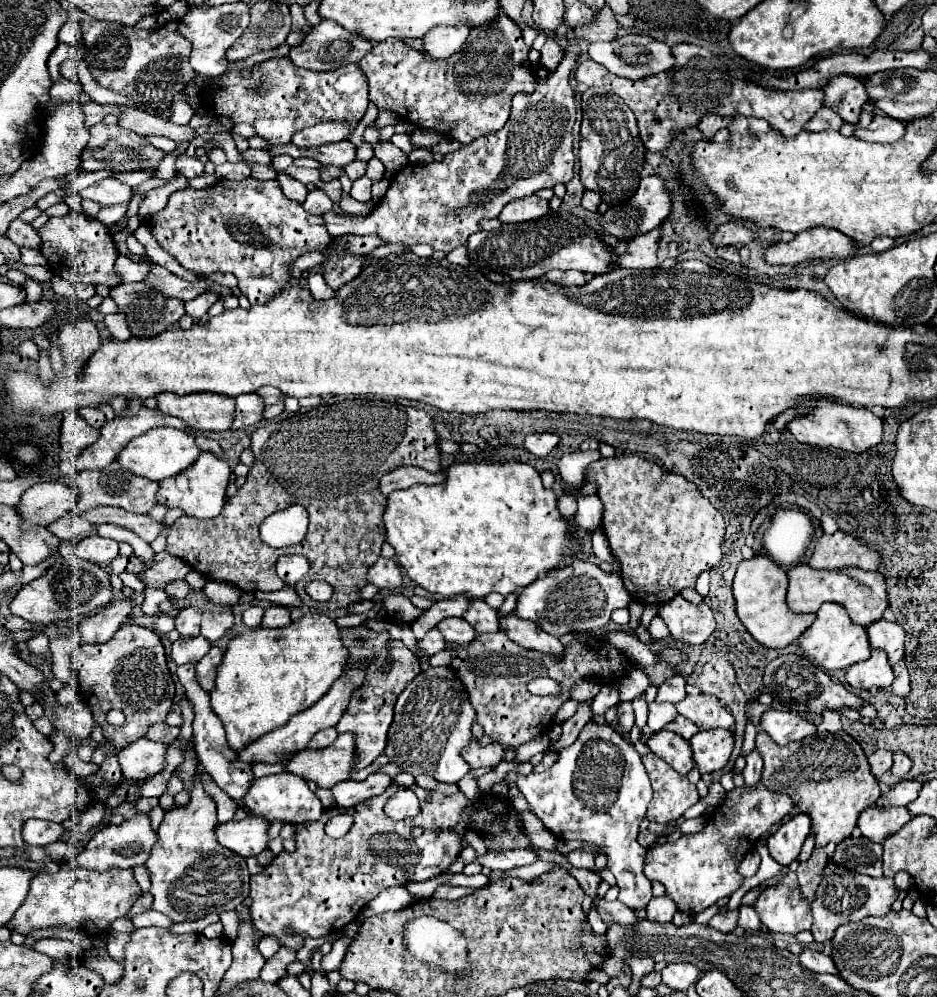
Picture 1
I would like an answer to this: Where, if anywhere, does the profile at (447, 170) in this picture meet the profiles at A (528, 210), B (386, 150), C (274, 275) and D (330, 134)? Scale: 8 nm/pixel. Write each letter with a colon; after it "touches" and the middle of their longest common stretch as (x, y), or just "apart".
A: touches (512, 200)
B: touches (401, 167)
C: touches (326, 227)
D: apart

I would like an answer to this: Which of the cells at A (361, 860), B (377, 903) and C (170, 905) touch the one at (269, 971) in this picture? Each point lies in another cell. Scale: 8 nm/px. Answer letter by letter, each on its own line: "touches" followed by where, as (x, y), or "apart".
A: touches (288, 947)
B: apart
C: apart

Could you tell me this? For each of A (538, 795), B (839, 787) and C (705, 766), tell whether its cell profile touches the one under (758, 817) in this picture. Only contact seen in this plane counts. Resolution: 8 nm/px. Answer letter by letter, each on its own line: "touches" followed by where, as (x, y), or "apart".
A: touches (643, 865)
B: touches (778, 793)
C: apart

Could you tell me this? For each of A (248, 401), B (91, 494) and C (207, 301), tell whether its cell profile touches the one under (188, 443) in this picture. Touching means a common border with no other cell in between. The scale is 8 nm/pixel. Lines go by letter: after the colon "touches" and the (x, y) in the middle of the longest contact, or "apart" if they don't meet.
A: apart
B: touches (135, 473)
C: apart

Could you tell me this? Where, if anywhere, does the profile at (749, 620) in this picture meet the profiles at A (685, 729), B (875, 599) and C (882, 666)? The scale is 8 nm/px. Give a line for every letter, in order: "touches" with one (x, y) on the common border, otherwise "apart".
A: apart
B: touches (786, 602)
C: apart

